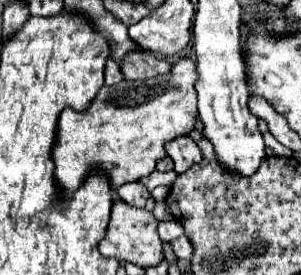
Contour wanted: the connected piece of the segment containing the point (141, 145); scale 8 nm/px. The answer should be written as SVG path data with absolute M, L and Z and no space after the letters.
M179 57L169 75L159 75L147 81L121 81L113 87L103 85L97 97L93 99L91 107L83 113L75 109L65 109L59 117L59 131L57 131L57 145L53 149L55 159L55 179L63 191L63 197L73 195L89 169L103 169L109 179L111 187L117 189L123 183L139 181L141 177L149 175L155 169L159 159L165 159L165 143L177 139L181 135L189 135L197 123L197 99L195 99L195 81L197 81L197 65L191 57Z

